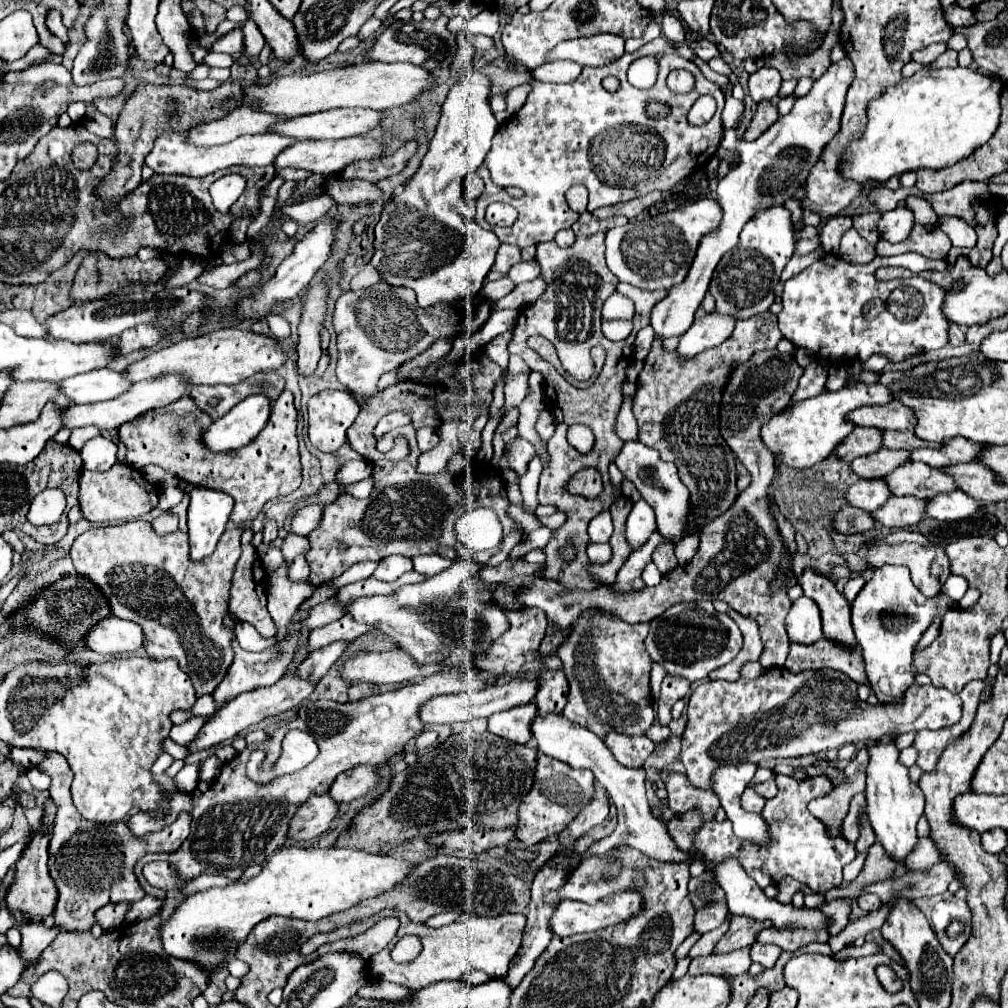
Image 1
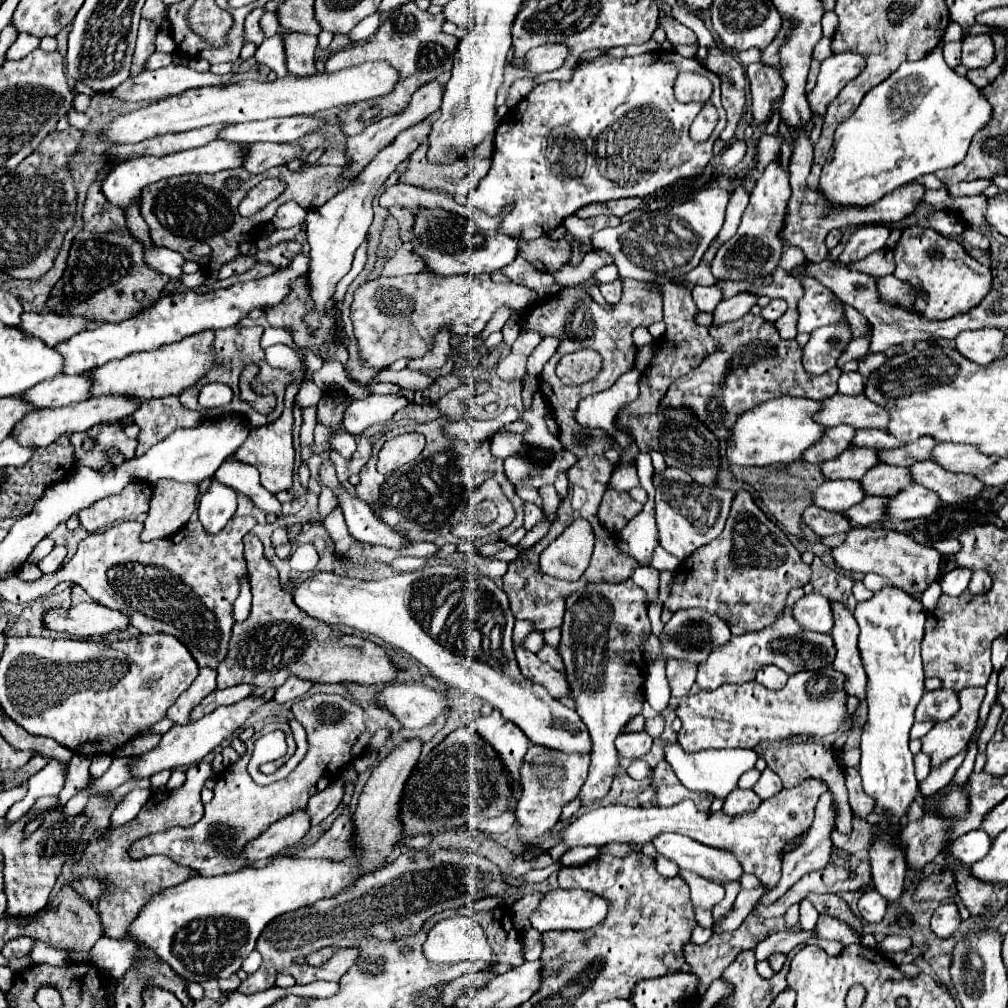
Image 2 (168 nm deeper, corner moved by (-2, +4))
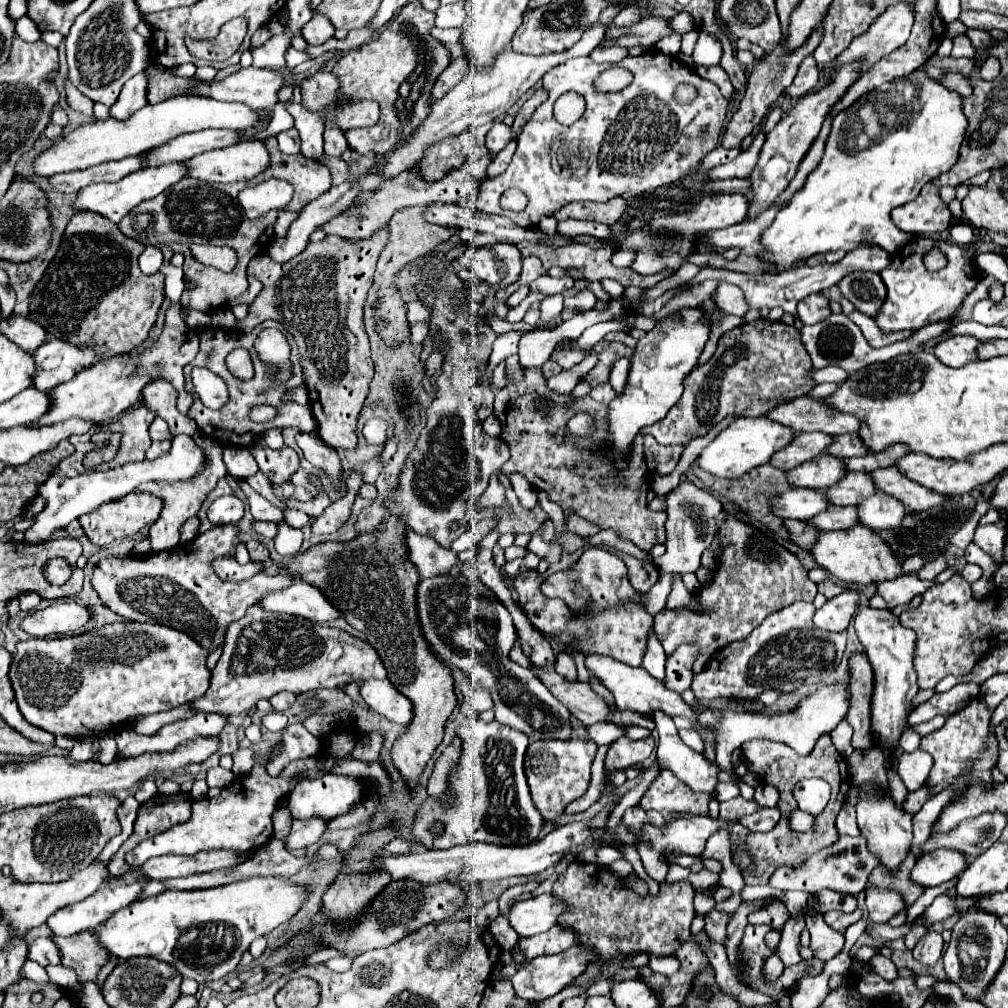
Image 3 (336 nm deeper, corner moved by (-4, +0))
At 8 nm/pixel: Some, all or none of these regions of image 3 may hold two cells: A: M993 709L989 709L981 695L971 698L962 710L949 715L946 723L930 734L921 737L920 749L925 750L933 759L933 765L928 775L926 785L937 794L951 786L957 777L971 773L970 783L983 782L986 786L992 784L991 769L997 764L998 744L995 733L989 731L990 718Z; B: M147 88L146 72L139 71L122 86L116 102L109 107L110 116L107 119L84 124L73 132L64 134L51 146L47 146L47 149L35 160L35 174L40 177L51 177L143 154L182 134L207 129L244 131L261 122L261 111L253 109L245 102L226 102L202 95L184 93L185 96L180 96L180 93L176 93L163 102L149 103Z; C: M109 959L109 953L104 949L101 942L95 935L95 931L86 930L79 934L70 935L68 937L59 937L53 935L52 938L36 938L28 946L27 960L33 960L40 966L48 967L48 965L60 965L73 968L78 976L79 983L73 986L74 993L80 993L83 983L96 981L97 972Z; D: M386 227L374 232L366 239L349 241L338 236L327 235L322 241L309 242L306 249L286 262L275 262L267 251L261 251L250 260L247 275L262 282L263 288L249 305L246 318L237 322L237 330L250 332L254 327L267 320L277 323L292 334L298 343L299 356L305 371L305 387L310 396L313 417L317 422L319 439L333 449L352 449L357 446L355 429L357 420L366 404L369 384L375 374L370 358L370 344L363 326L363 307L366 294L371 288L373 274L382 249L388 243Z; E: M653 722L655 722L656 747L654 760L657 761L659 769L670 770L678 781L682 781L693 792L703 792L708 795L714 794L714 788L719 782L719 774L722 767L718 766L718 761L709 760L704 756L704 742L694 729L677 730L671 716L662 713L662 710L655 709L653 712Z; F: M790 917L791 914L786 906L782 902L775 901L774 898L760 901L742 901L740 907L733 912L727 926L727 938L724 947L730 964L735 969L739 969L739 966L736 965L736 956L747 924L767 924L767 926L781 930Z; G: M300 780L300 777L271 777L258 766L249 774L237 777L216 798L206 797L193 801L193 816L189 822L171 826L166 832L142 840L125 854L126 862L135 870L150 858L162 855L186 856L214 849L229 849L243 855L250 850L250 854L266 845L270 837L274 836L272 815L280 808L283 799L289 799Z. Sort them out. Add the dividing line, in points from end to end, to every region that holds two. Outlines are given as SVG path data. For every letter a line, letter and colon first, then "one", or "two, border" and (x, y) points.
A: one
B: two, border (149, 103), (123, 119), (110, 116)
C: two, border (52, 938), (59, 952), (61, 962)
D: one
E: two, border (679, 730), (677, 733), (679, 737), (687, 745), (702, 752)
F: two, border (774, 902), (770, 902), (760, 910), (752, 912), (748, 916), (749, 923)
G: one

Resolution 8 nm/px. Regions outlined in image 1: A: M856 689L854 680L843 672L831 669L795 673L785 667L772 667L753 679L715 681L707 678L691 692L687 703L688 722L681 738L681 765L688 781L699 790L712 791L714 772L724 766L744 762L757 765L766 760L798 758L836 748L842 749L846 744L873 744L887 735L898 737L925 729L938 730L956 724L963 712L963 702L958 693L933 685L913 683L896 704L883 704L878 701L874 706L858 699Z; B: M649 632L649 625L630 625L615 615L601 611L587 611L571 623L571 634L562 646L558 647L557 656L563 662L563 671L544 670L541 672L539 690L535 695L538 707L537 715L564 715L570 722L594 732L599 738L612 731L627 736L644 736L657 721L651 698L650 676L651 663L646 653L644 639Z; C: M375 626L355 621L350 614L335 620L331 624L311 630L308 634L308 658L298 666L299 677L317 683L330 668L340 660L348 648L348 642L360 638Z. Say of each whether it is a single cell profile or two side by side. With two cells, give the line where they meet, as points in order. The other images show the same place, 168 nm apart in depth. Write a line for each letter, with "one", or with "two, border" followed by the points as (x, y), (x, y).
A: one
B: two, border (563, 670), (569, 688), (566, 703), (562, 710), (563, 714)
C: two, border (347, 643), (344, 640), (336, 640), (316, 648), (310, 653)

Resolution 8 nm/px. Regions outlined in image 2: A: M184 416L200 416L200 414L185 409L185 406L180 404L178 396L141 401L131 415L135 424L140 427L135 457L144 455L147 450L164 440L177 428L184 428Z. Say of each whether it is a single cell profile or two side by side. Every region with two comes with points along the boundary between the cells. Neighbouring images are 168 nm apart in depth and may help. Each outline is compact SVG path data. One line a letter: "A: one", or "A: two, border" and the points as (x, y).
A: one

